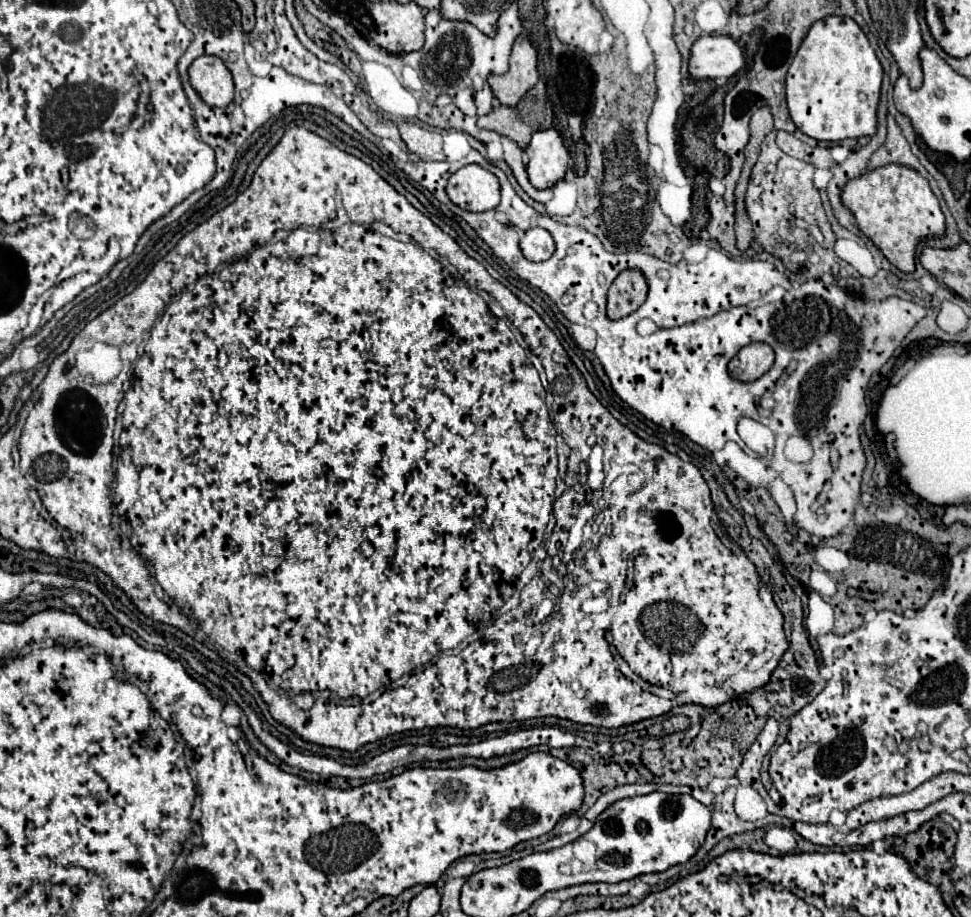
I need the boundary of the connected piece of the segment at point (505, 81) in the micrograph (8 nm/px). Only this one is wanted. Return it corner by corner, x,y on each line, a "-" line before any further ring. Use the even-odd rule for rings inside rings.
520,34
514,42
510,68
502,76
488,76
488,84
494,96
504,106
516,106
518,100
538,82
538,58
536,50
526,34

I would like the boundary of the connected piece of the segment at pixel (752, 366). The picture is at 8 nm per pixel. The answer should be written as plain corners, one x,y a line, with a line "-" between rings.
752,342
744,346
728,364
732,376
742,382
750,382
768,372
774,364
774,350
764,342

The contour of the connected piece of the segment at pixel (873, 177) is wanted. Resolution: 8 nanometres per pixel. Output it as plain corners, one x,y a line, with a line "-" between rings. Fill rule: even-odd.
882,166
882,170
866,172
854,180
850,180
842,192
842,202
856,216
858,228
880,248
880,252
902,272
914,272
914,256
916,246
924,238
942,238
946,234
946,220
940,210
940,202
930,190
926,178
922,178
916,170
908,166

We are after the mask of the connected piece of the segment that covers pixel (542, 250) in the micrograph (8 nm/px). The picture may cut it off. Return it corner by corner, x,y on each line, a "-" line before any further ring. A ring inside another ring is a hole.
544,228
526,230
520,240
520,248
522,248
522,254
532,262
548,260
556,250
550,232
546,232

